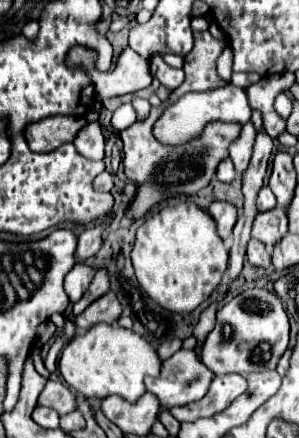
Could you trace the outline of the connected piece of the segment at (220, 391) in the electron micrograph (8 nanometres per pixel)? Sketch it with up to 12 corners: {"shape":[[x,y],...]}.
{"shape":[[216,375],[208,395],[170,413],[180,421],[212,417],[246,391],[242,375]]}

